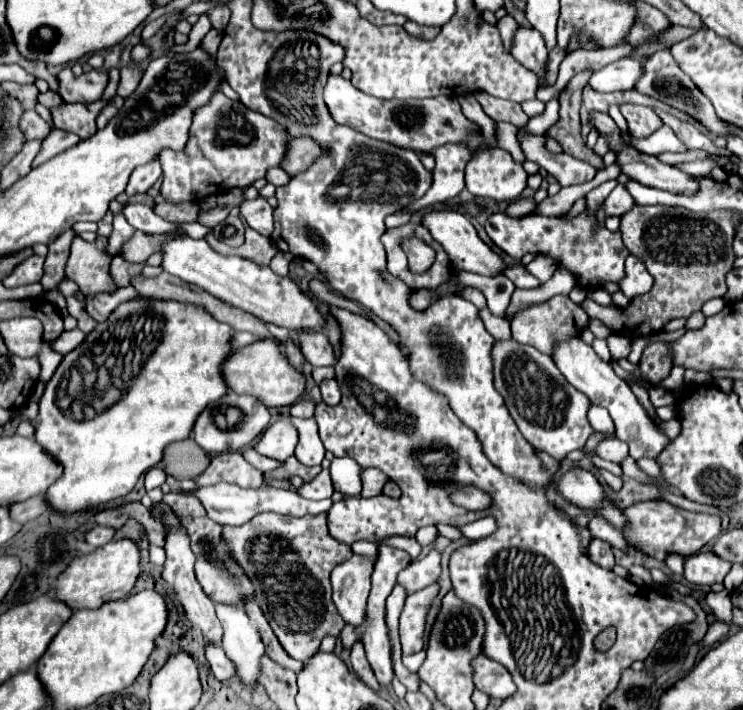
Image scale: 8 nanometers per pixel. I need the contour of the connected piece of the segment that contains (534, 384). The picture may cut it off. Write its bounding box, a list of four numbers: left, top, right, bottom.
[492,338,594,460]

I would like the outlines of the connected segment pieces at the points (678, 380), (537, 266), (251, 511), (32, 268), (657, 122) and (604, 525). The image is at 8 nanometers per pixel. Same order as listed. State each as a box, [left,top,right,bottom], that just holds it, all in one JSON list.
[[653,366,685,390],[526,254,558,283],[190,482,332,526],[2,256,44,288],[620,103,662,138],[588,516,628,552]]

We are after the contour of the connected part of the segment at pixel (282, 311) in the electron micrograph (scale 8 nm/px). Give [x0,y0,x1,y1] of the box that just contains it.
[158,234,324,332]

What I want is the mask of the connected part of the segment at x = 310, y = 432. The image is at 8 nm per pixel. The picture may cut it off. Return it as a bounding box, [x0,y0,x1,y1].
[292,418,324,466]

